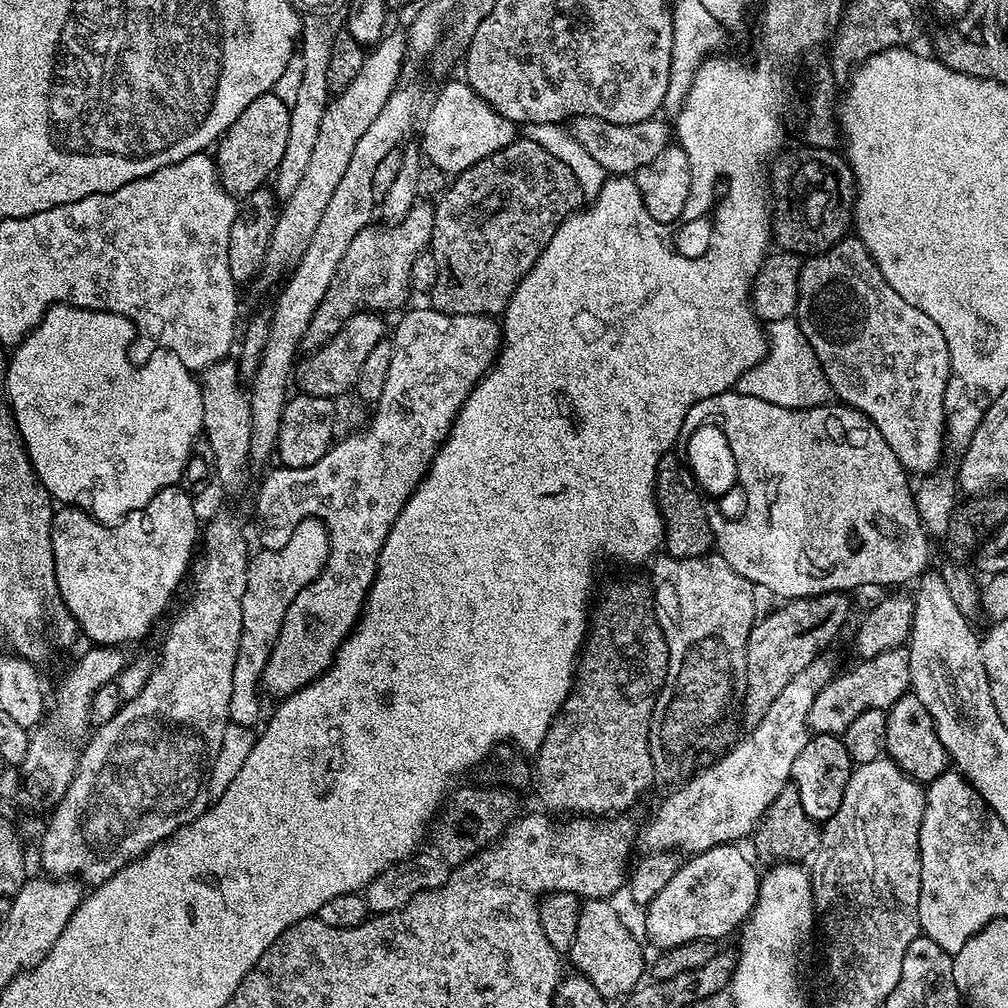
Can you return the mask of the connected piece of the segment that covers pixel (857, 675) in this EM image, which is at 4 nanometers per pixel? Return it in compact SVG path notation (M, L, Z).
M903 647L891 648L869 660L860 660L857 665L857 668L841 676L839 673L829 680L825 688L815 696L808 715L808 725L815 733L843 735L860 713L868 709L887 710L909 691L912 683L910 662Z

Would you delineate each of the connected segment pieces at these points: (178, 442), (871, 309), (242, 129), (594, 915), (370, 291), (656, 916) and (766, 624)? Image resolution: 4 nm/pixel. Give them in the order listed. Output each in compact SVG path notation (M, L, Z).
M55 304L45 312L44 317L40 319L40 324L34 329L34 331L32 331L22 343L15 345L13 352L16 353L11 353L8 361L8 403L12 405L12 417L16 420L16 428L20 431L20 437L24 443L24 448L28 451L28 457L34 466L34 470L38 474L38 478L42 482L42 486L46 486L46 490L52 495L53 501L59 502L64 506L83 508L100 524L118 524L120 521L125 520L134 510L146 506L146 502L150 502L150 498L154 498L154 494L158 494L158 490L179 485L184 478L184 467L186 466L186 462L190 458L192 448L195 446L204 426L204 423L202 422L202 394L200 393L200 381L194 375L193 369L185 366L181 360L173 354L173 352L166 352L163 350L153 351L153 356L150 357L141 368L135 368L135 366L132 365L131 358L128 357L128 347L132 344L132 336L134 337L132 321L124 316L119 316L113 312L90 310L89 308L75 308L72 304Z
M849 234L838 241L834 247L828 249L827 252L817 252L809 255L803 261L800 268L794 319L800 325L802 334L806 334L808 345L816 352L818 362L828 380L829 389L835 395L837 392L840 395L837 397L847 404L849 408L856 408L858 411L864 412L875 422L882 434L882 438L886 438L890 450L894 450L894 454L898 458L898 462L904 467L904 471L909 474L915 474L915 472L931 474L937 471L941 467L940 455L943 454L944 448L946 449L944 399L946 398L946 386L950 378L950 350L948 349L948 343L942 334L942 330L938 330L938 326L929 316L922 314L922 310L918 310L918 306L910 306L906 302L906 298L902 298L902 294L898 294L894 290L894 286L890 286L890 282L886 282L886 278L882 278L882 270L878 270L874 258L870 255L864 243L855 235Z
M275 91L264 92L258 98L254 98L254 102L250 102L250 106L242 110L242 114L238 114L238 118L224 131L215 145L216 173L220 176L220 184L225 192L229 192L233 198L254 194L254 190L265 185L264 179L267 176L269 179L275 173L278 162L282 162L282 154L286 154L286 137L290 135L289 107L286 102L282 102L282 98L276 96Z
M586 898L581 903L575 939L568 953L568 958L571 958L576 966L575 971L588 978L608 1002L631 995L643 981L643 972L644 975L646 972L646 960L644 964L639 944L611 904L609 899L590 898Z
M417 202L403 220L384 226L388 228L369 226L354 234L354 242L350 242L342 262L338 262L334 282L330 282L322 302L318 302L318 310L314 310L310 326L306 326L303 347L308 350L320 348L330 338L334 338L334 334L338 334L340 327L356 312L403 309L409 303L408 296L412 292L410 270L414 266L414 258L418 258L418 254L425 252L431 245L433 226L433 205Z
M735 843L720 844L705 852L697 852L691 858L681 863L678 874L670 878L670 882L658 898L651 900L646 905L648 912L644 916L644 928L648 936L657 944L657 949L673 948L682 942L695 940L723 941L723 936L728 936L741 927L742 921L756 905L756 889L758 887L758 872L752 869L752 864L738 850Z
M827 592L826 594L818 594L817 596L803 596L797 600L784 600L781 608L773 610L769 616L761 615L756 623L752 625L750 634L748 635L748 645L746 646L746 674L744 675L744 695L742 705L744 704L744 712L746 714L746 724L752 727L765 716L766 711L770 710L770 705L778 698L778 694L782 694L782 690L786 690L786 686L790 686L790 682L794 682L794 678L798 674L802 674L802 670L806 670L806 666L810 666L810 662L814 662L821 655L820 652L836 635L840 632L840 627L848 620L848 611L851 610L852 604L848 601L849 597L843 592Z

